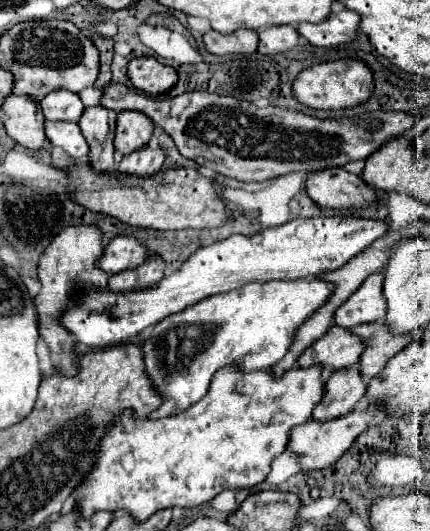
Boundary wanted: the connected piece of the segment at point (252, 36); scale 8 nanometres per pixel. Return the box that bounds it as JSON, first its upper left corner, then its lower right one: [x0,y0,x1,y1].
[203,28,257,54]

